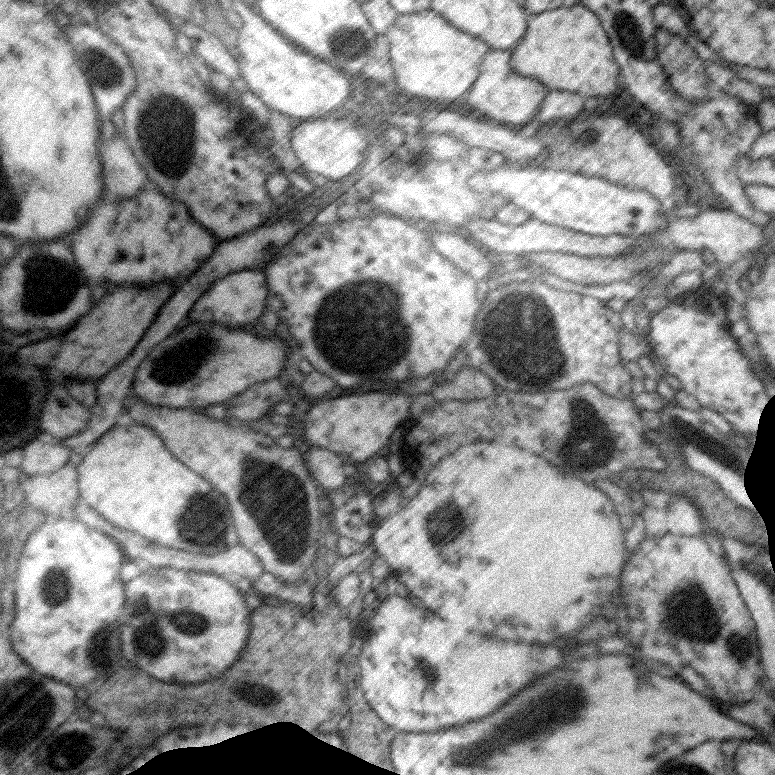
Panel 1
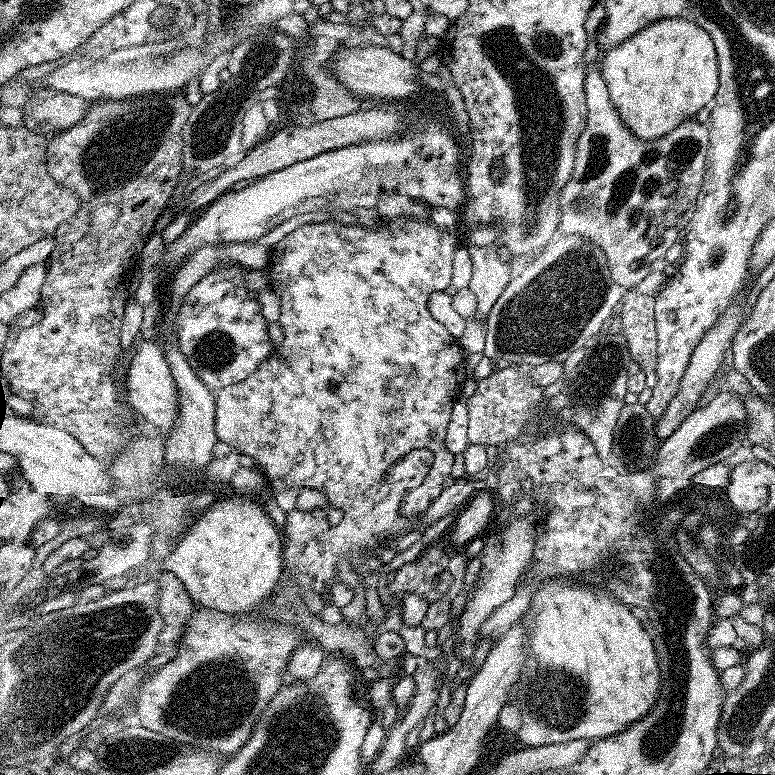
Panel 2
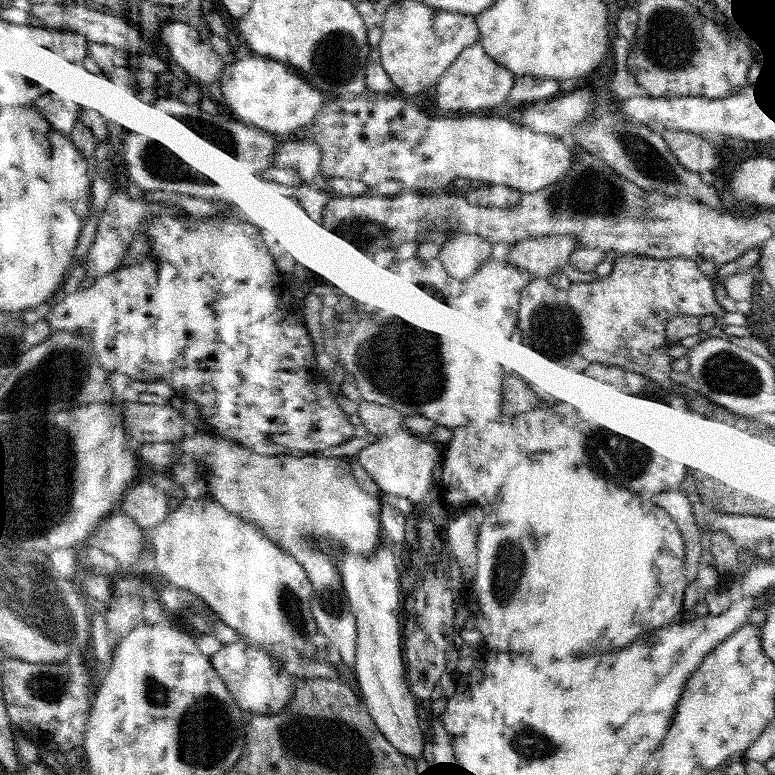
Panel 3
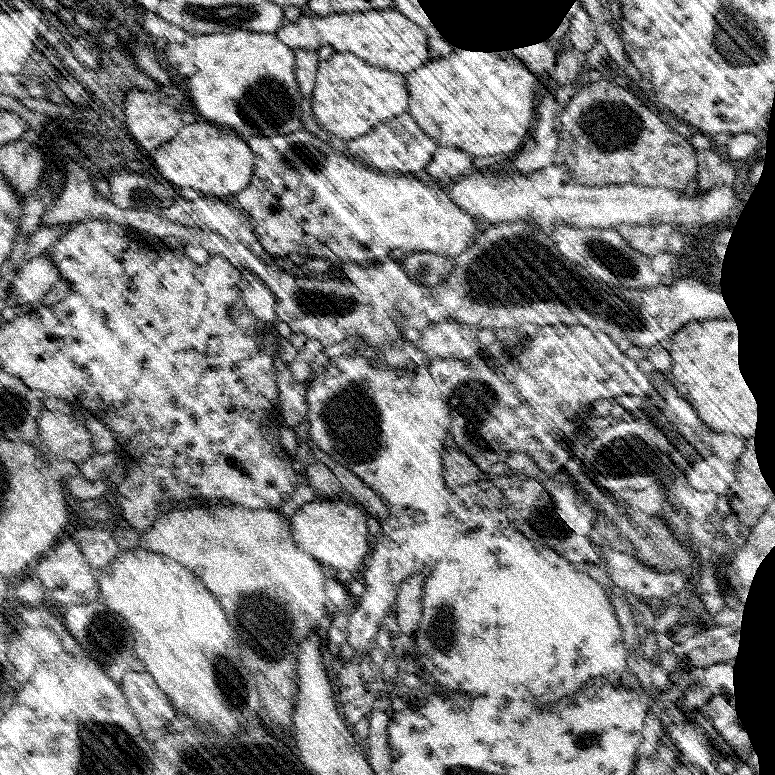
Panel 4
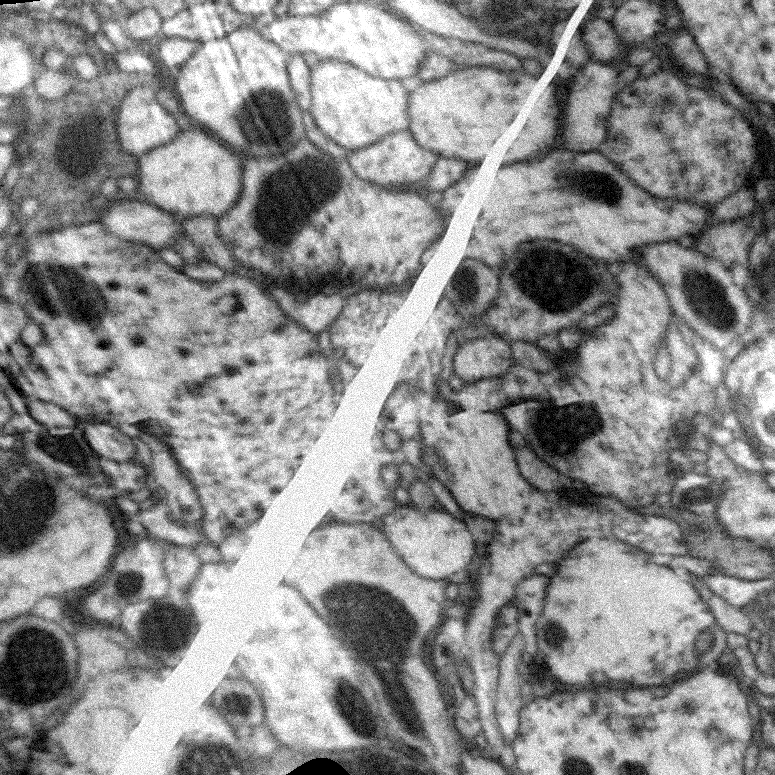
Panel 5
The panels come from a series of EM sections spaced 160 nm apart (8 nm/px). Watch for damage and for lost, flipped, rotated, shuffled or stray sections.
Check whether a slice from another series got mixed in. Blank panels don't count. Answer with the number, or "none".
2

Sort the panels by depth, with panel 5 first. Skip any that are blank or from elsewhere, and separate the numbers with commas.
5, 4, 3, 1

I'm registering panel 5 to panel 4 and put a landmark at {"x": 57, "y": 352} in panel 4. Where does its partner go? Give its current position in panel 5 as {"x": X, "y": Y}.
{"x": 64, "y": 376}

